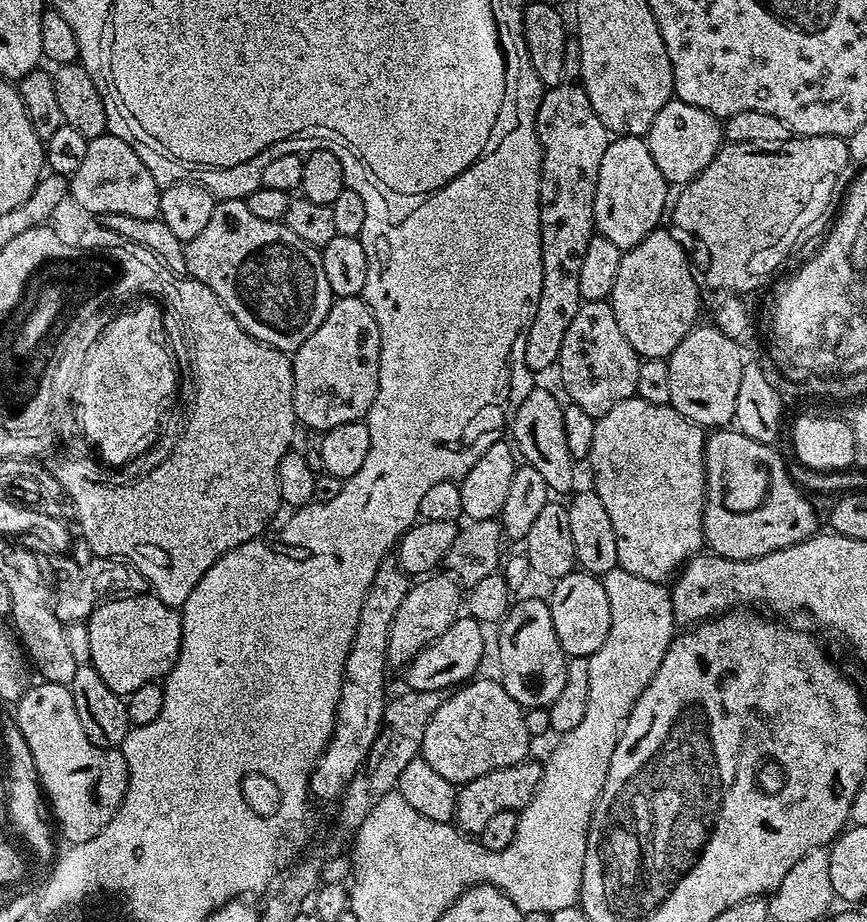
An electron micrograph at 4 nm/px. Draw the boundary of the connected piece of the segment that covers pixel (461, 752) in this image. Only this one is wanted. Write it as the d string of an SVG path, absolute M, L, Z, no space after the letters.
M473 679L457 687L438 706L434 718L422 734L420 756L442 778L457 786L490 770L502 770L506 766L525 763L530 737L524 721L525 709L521 708L500 685L499 679Z

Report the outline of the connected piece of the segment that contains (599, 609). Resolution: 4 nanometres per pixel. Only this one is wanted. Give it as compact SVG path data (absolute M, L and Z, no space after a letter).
M574 570L555 581L551 588L552 596L547 597L550 618L554 618L554 634L558 634L558 642L562 646L565 657L592 656L598 650L598 646L602 646L602 642L606 642L606 633L610 630L610 608L603 579L583 570Z

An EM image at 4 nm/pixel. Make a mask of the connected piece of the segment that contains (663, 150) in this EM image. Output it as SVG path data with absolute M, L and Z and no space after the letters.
M675 98L668 101L654 118L646 141L655 165L661 170L669 185L683 186L690 183L722 147L722 124L698 106L690 106Z

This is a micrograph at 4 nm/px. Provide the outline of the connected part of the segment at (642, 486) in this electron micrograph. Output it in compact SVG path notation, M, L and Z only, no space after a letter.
M633 395L625 401L618 402L616 406L604 417L597 419L590 429L592 448L588 451L587 463L592 464L592 480L594 491L598 498L602 498L602 506L606 506L606 515L610 517L610 523L614 526L614 534L618 546L618 558L616 563L622 570L634 574L637 578L644 578L646 582L658 582L664 584L671 581L676 573L697 555L705 547L704 538L704 498L706 485L704 483L704 442L706 432L701 425L693 420L688 420L671 404L654 405L653 402L644 401L640 396Z

